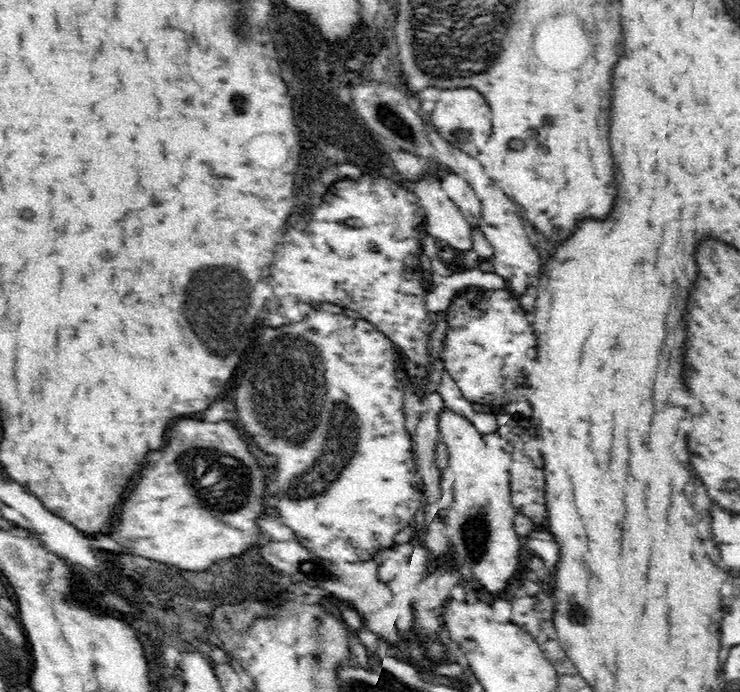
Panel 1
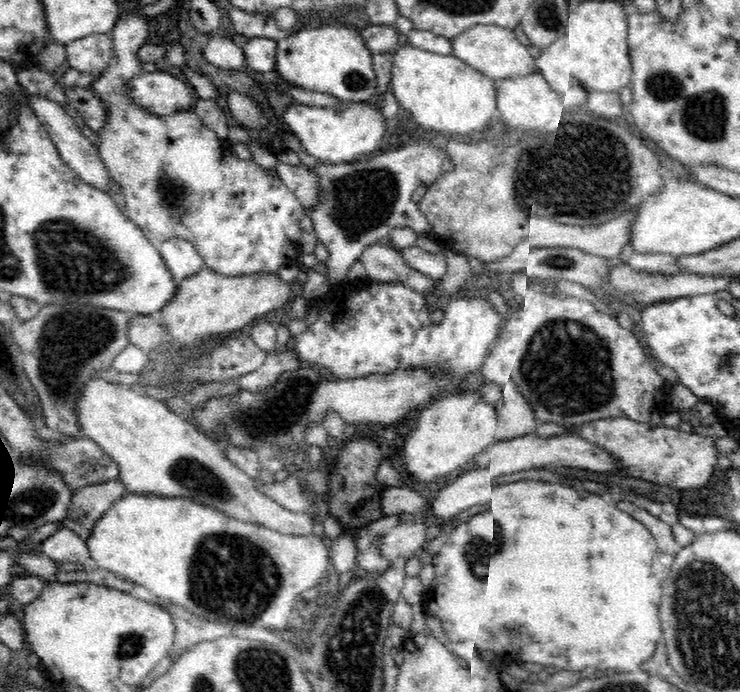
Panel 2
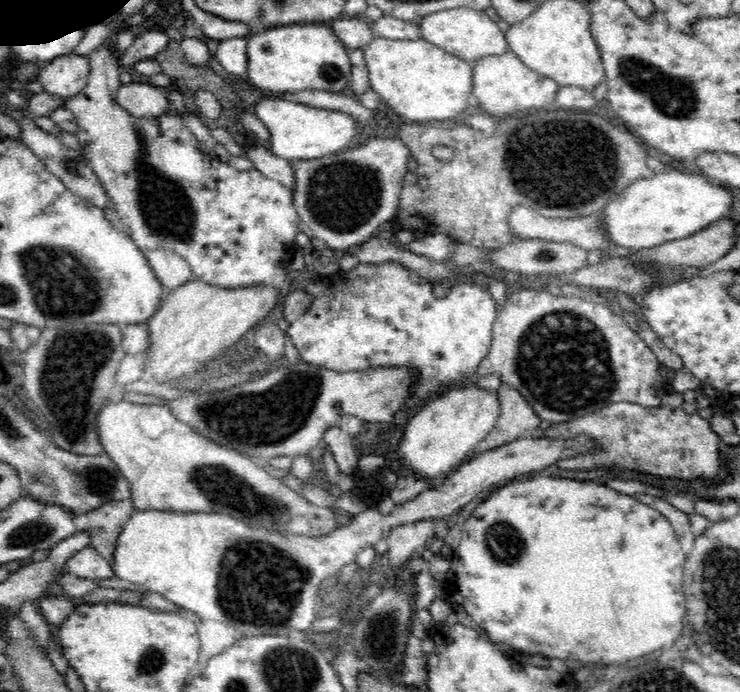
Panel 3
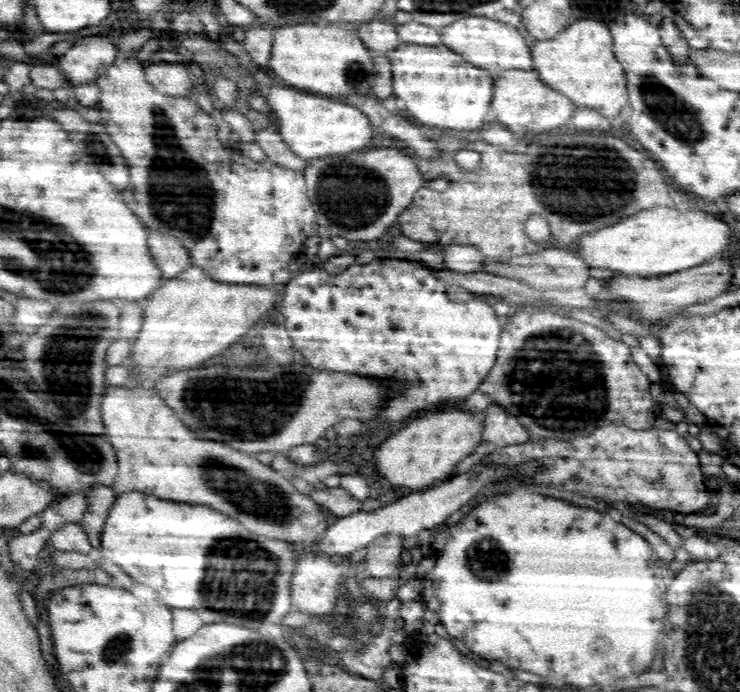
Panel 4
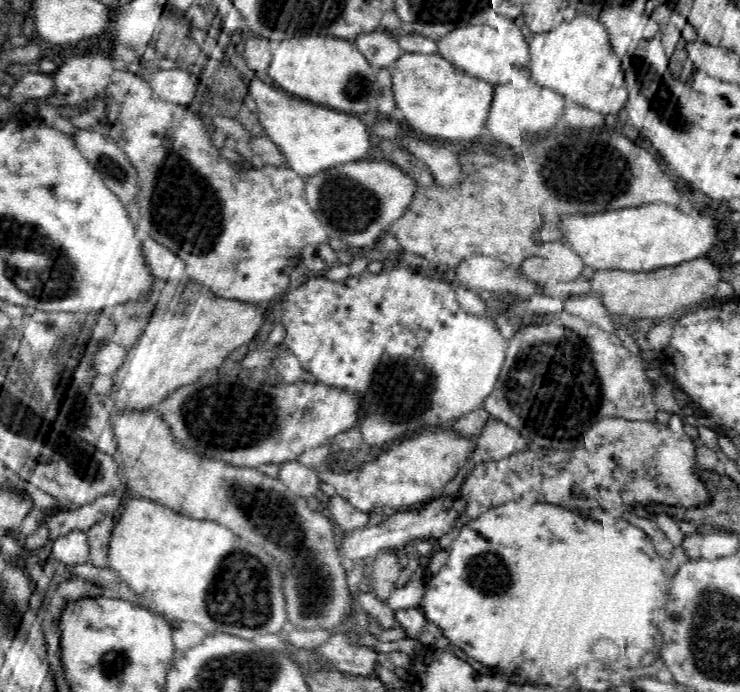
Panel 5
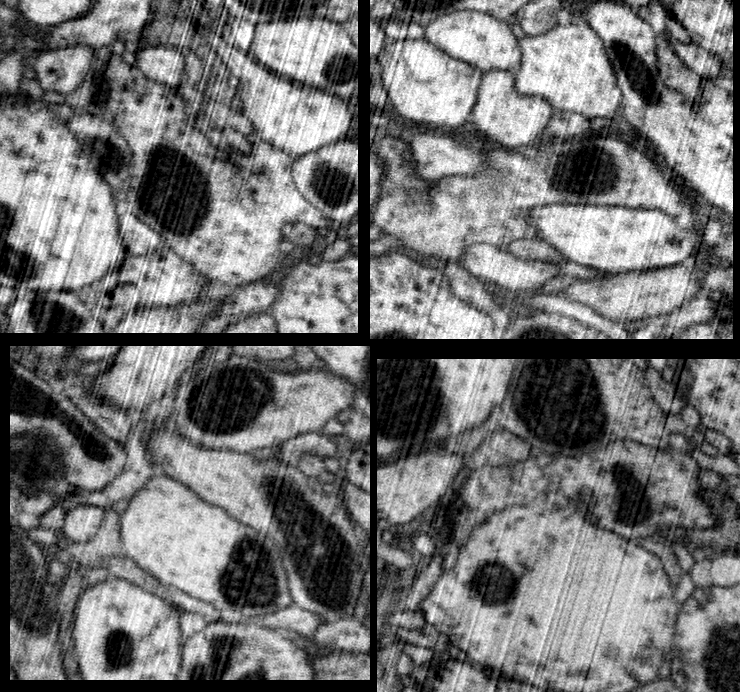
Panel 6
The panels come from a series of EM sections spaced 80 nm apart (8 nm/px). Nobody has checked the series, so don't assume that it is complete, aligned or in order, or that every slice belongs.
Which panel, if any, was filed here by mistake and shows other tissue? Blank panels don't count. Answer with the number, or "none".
1

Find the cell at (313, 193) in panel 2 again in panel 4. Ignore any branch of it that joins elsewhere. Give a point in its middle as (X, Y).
(270, 140)

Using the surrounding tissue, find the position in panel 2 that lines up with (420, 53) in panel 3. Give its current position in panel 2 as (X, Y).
(445, 70)

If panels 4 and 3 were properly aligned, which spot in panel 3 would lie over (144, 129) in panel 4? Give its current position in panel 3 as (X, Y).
(125, 150)

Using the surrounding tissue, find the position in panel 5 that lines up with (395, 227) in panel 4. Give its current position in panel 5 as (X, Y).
(397, 235)

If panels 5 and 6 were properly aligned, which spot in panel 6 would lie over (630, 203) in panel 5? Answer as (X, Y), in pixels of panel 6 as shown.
(624, 203)

